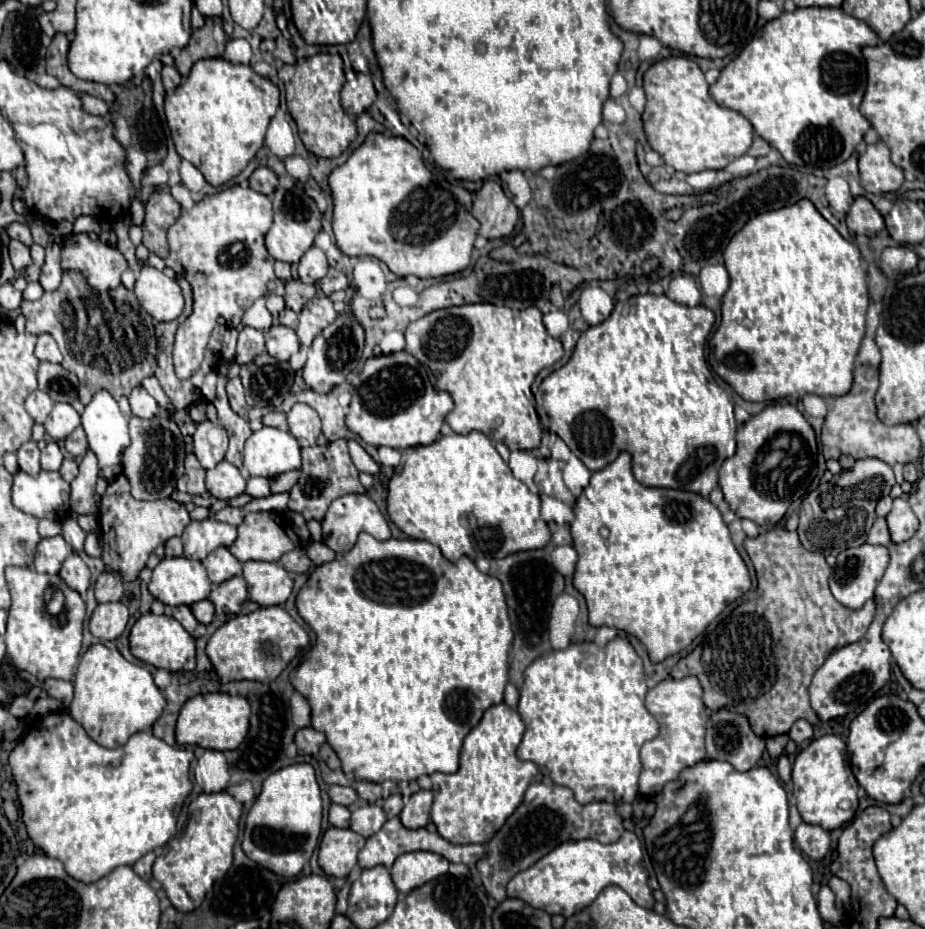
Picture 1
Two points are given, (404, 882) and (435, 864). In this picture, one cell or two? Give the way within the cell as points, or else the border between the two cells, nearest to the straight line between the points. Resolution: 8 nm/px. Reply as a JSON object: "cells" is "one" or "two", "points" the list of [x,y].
{"cells":"one","points":[[425,877]]}

